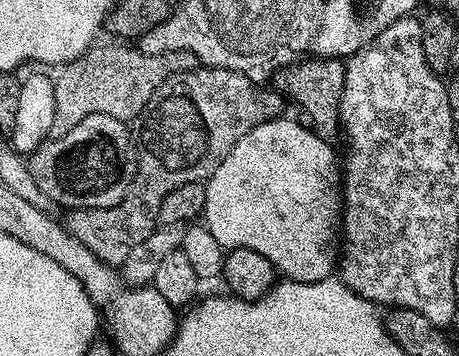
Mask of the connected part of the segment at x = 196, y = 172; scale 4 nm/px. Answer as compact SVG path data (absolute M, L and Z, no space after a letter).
M197 66L194 71L180 71L155 93L135 120L137 172L127 193L107 209L75 207L70 212L67 229L91 253L112 267L119 267L135 245L145 241L158 226L163 197L179 185L199 183L219 169L223 157L235 149L243 136L268 119L282 114L286 100L277 89L264 91L243 71Z

